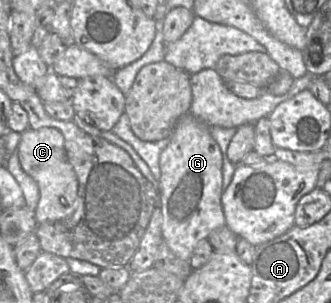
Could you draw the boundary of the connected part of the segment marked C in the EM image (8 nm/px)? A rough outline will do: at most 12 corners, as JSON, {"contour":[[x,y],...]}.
{"contour":[[21,133],[23,170],[39,187],[37,223],[67,222],[78,179],[62,133]]}

